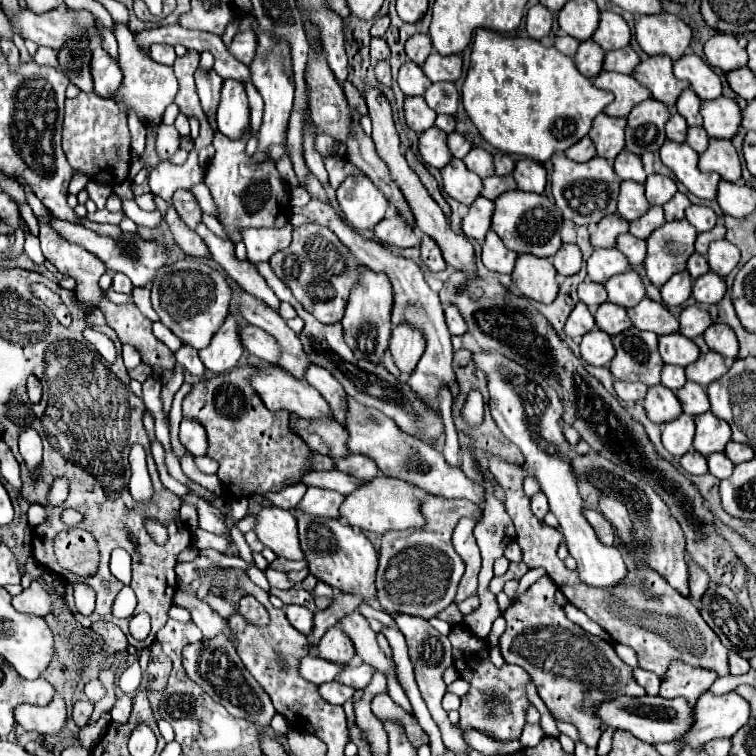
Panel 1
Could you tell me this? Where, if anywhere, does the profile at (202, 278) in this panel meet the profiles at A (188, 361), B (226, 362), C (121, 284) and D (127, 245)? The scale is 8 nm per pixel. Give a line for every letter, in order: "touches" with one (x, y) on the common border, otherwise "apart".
A: touches (191, 345)
B: touches (214, 333)
C: apart
D: touches (157, 272)

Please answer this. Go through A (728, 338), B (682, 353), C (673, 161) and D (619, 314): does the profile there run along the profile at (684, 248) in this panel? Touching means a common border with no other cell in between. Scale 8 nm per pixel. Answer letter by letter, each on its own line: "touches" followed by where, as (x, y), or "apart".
A: apart
B: apart
C: apart
D: apart

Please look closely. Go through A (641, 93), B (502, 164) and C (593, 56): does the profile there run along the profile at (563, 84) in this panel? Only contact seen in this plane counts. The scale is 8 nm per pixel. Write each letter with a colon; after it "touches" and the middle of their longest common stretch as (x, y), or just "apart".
A: touches (604, 89)
B: touches (506, 153)
C: touches (580, 71)

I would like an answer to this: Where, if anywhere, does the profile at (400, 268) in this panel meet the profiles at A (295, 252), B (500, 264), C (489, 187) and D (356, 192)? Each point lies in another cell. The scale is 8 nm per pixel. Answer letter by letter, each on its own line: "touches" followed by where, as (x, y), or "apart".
A: touches (335, 234)
B: apart
C: apart
D: touches (348, 224)

